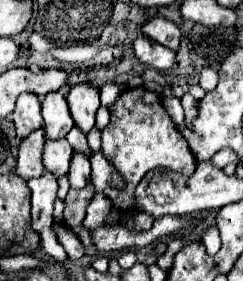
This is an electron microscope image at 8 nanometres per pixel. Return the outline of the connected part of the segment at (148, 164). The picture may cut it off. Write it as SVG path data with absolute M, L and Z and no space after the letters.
M145 87L127 89L109 107L109 113L111 113L111 123L101 133L101 143L103 143L101 149L105 153L105 159L117 169L117 173L121 173L121 179L127 189L117 189L115 185L109 185L105 189L105 195L113 201L113 205L123 215L129 215L129 213L133 213L131 203L133 203L135 187L145 177L147 171L165 167L165 169L177 171L181 175L191 175L195 171L197 159L193 157L187 141L177 131L171 117L165 113L165 109L161 105L161 95L151 93Z

